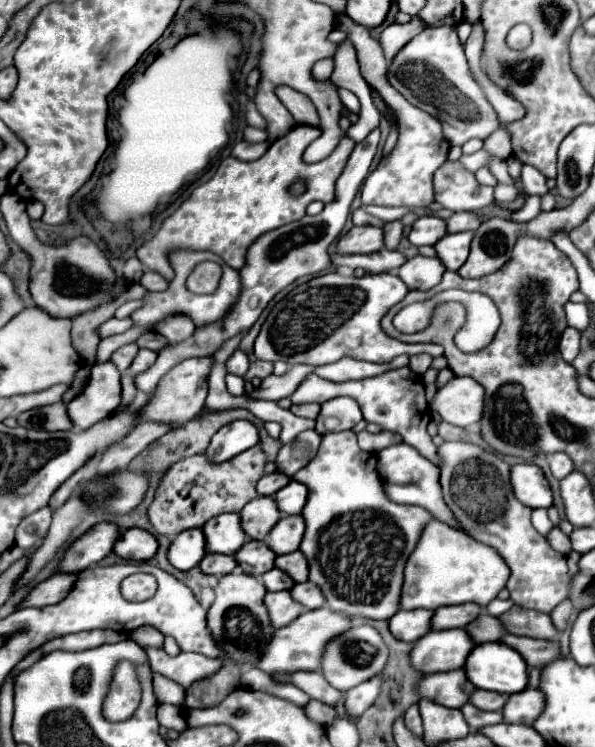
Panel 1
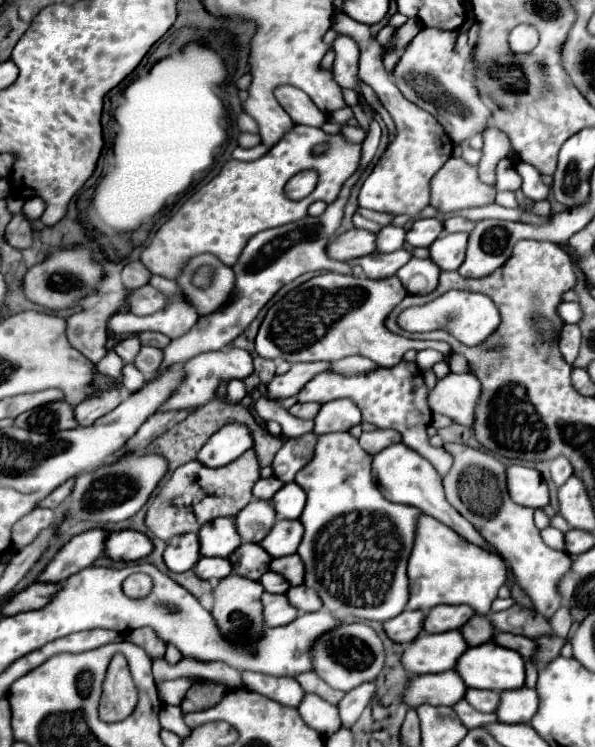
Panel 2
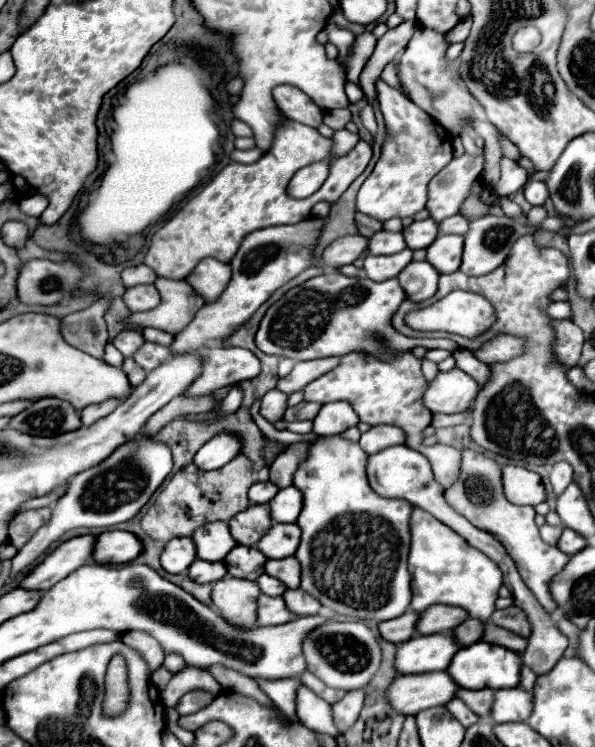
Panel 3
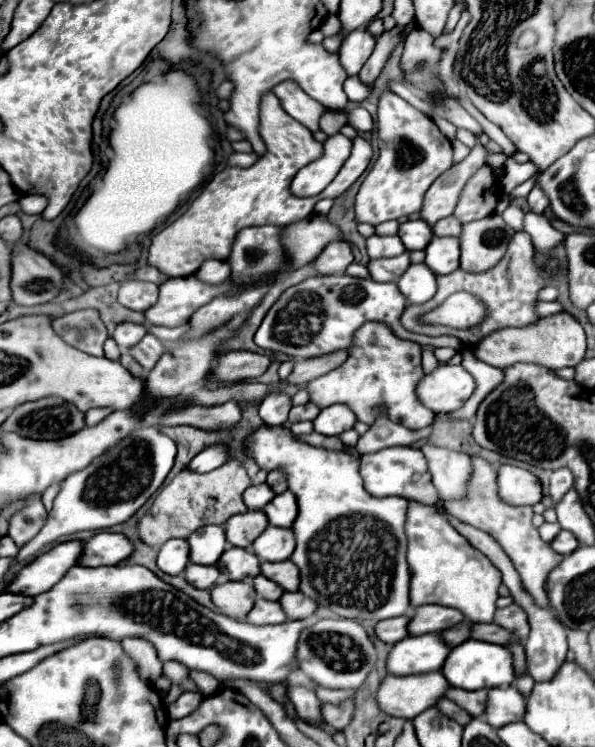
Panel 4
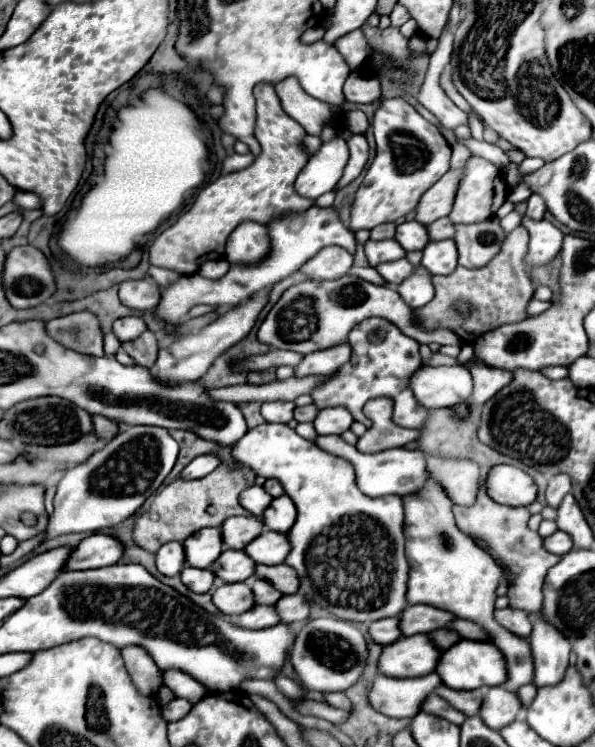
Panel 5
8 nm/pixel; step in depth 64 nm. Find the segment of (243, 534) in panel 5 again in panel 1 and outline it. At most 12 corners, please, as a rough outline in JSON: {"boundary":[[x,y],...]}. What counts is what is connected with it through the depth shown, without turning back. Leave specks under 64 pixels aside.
{"boundary":[[270,496],[248,502],[242,530],[250,540],[264,540],[280,520]]}

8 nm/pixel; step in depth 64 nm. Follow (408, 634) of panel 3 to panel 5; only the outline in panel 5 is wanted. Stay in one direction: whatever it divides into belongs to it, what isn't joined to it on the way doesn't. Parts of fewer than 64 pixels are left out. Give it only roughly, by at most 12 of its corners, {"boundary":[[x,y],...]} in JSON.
{"boundary":[[396,618],[370,624],[372,640],[382,646],[402,636]]}

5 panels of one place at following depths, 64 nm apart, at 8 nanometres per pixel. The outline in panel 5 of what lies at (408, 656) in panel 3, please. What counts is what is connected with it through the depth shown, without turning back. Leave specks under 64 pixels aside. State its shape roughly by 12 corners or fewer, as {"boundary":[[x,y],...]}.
{"boundary":[[428,636],[382,648],[378,672],[416,678],[434,672],[440,650]]}

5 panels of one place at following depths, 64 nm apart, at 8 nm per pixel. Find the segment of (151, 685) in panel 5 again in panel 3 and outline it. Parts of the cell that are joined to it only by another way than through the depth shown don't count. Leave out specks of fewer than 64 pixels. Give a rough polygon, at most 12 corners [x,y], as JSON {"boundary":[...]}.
{"boundary":[[126,632],[122,642],[146,658],[150,674],[164,662],[160,644],[146,632]]}

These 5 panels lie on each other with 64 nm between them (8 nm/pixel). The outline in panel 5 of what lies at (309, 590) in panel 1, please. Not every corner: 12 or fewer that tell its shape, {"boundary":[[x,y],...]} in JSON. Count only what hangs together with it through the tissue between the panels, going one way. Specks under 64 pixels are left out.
{"boundary":[[302,594],[282,596],[276,612],[282,624],[304,622],[310,604]]}

